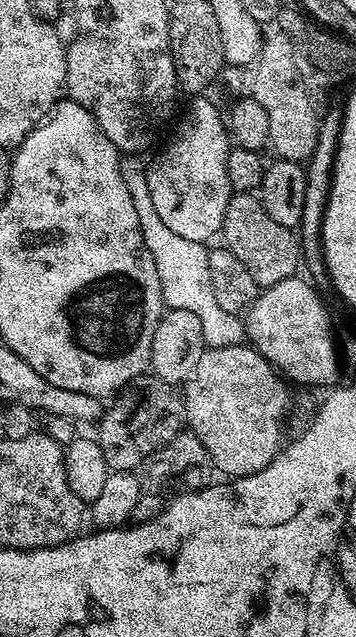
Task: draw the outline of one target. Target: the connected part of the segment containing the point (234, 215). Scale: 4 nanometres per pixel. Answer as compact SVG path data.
M234 193L231 196L224 211L220 237L226 240L223 241L225 248L230 249L240 263L244 263L244 268L252 274L252 279L256 279L259 287L275 285L299 272L300 241L295 230L275 223L254 193Z

